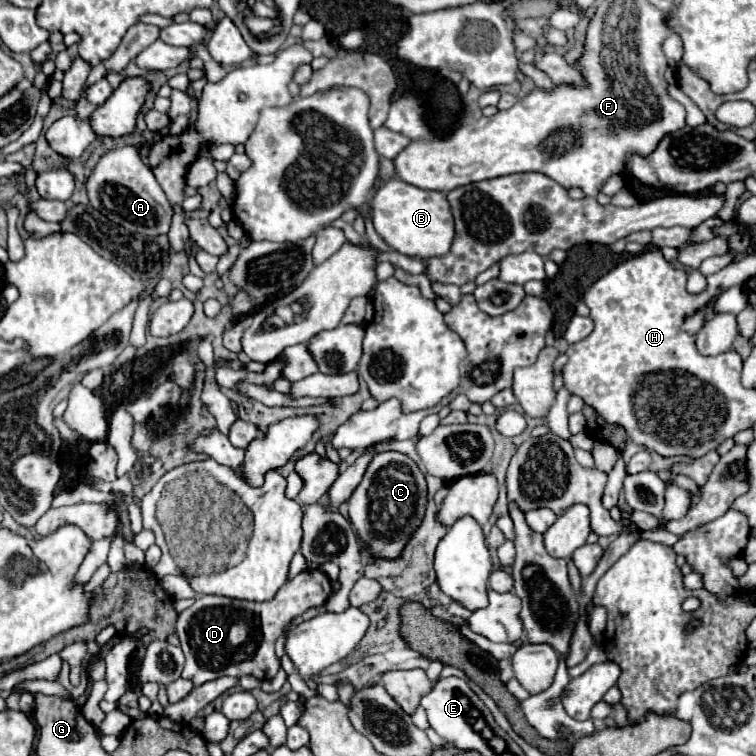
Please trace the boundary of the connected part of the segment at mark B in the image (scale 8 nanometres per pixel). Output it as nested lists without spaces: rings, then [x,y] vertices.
[[[389,178],[377,188],[371,200],[371,220],[377,234],[397,252],[413,258],[443,256],[451,248],[453,240],[453,216],[443,192],[431,192],[415,188],[401,178]]]

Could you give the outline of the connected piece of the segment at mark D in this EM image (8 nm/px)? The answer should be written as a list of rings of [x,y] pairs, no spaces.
[[[317,568],[303,570],[295,578],[287,580],[271,602],[247,602],[231,600],[225,596],[199,596],[195,604],[177,616],[177,636],[185,654],[185,668],[181,676],[189,680],[175,680],[167,684],[169,702],[179,702],[195,686],[221,676],[251,674],[259,680],[275,678],[279,660],[275,656],[275,640],[283,628],[309,608],[321,606],[331,596],[331,580]]]

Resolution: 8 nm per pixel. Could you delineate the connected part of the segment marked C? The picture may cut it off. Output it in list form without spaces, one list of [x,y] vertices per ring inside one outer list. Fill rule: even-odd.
[[[401,452],[375,454],[361,484],[349,498],[349,520],[361,544],[361,552],[373,560],[399,558],[411,534],[419,528],[425,508],[427,484],[417,464]]]

